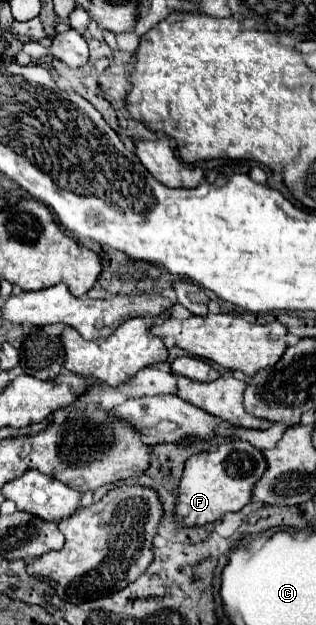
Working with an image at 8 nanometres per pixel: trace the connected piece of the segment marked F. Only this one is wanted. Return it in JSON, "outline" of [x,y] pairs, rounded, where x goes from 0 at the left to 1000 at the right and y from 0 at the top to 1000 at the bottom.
{"outline":[[[778,706],[696,712],[677,725],[627,725],[589,738],[589,750],[563,779],[557,824],[582,840],[646,840],[703,830],[715,821],[747,821],[797,802],[797,779],[842,754],[842,738],[823,718]]]}

